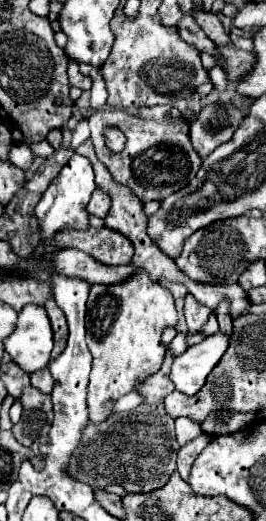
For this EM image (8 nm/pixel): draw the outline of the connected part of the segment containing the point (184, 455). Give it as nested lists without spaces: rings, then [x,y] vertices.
[[[204,433],[194,437],[192,441],[188,441],[186,445],[180,447],[178,451],[178,473],[182,475],[184,481],[188,481],[188,475],[190,475],[190,465],[194,463],[194,459],[200,455],[200,451],[210,443],[212,439],[206,437]]]

